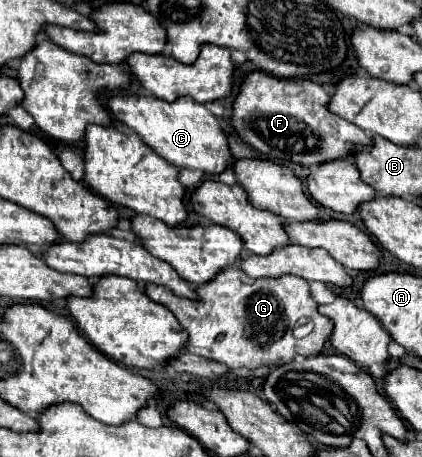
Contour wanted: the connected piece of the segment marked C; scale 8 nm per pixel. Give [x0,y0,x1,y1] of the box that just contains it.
[105,92,233,174]

